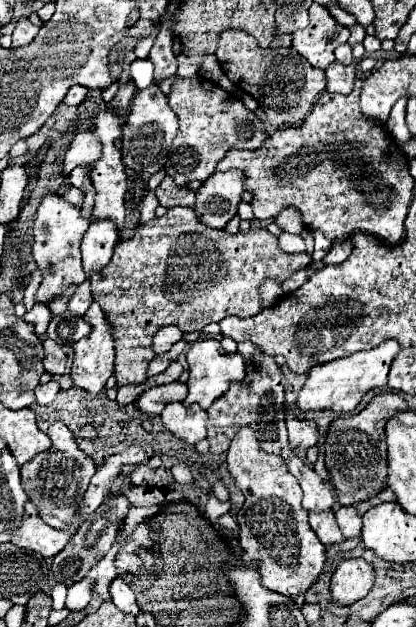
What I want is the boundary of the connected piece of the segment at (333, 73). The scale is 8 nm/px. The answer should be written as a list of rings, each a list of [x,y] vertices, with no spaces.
[[[356,44],[354,48],[354,60],[352,64],[344,66],[340,62],[332,62],[326,70],[328,76],[328,92],[340,92],[340,94],[350,94],[354,88],[354,80],[358,78],[358,62],[364,58],[364,46]]]

